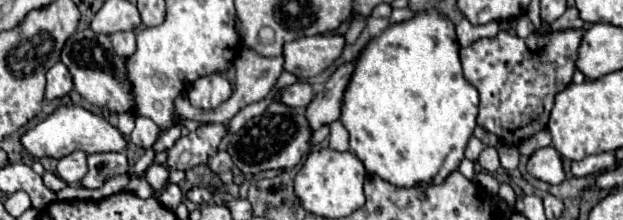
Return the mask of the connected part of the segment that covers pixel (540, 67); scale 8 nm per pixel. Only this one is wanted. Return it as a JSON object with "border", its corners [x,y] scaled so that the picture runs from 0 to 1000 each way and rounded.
{"border":[[[937,127],[831,173],[803,136],[793,173],[770,173],[754,209],[738,218],[745,355],[770,427],[767,564],[815,664],[831,664],[841,627],[876,582],[889,436],[918,373],[934,155]]]}

